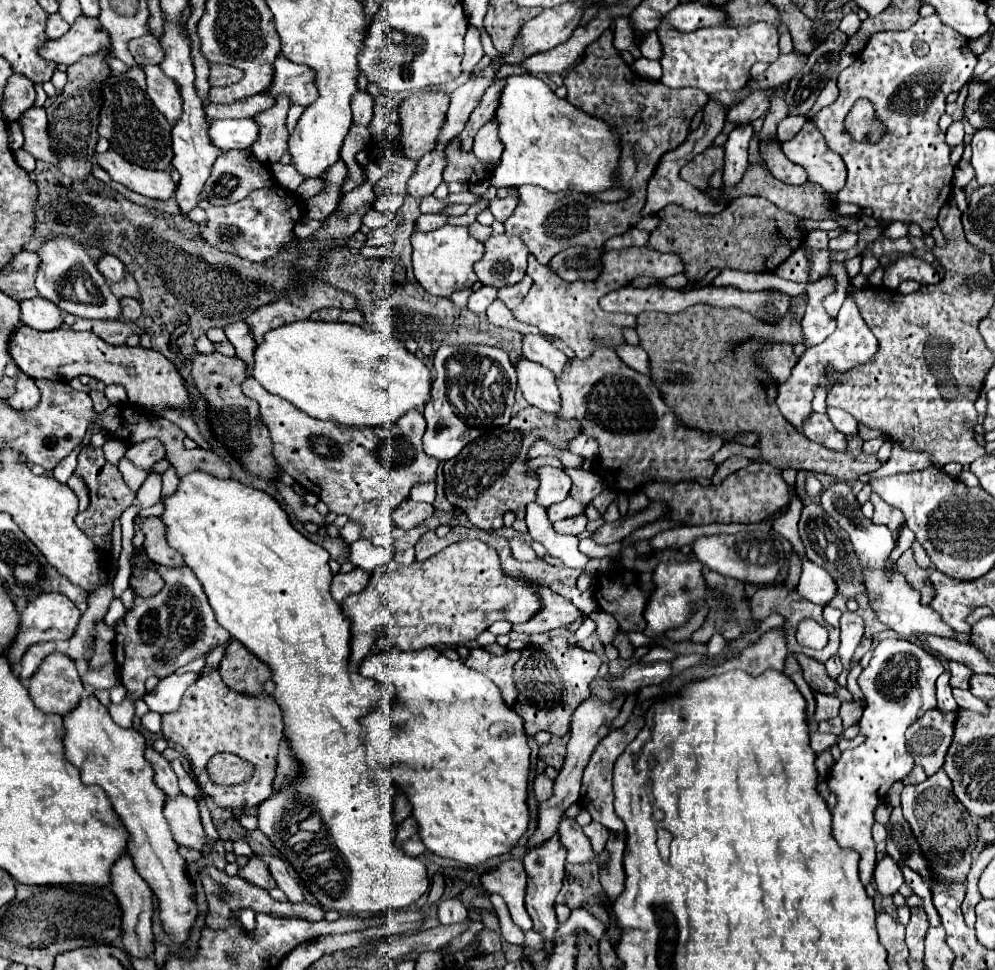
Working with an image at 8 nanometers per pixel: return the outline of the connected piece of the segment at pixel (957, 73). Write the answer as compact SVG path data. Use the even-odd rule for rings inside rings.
M936 14L920 18L912 28L904 32L880 32L870 38L866 48L856 56L854 64L850 64L838 76L840 94L832 102L832 106L822 108L814 116L814 124L826 138L828 146L842 156L848 168L848 182L844 190L838 192L840 202L852 202L860 208L872 208L876 222L886 228L896 220L916 222L924 234L938 224L938 212L948 202L952 192L952 170L950 166L950 146L946 144L944 132L938 128L938 120L944 114L946 96L950 92L958 92L966 82L972 80L972 72L976 66L976 56L970 52L966 38L948 28L938 20ZM858 98L868 98L876 108L876 120L882 122L886 132L880 142L856 142L844 128L844 118L850 112L852 104Z

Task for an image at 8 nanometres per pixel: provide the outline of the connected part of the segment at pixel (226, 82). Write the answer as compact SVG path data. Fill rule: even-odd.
M210 64L210 86L230 86L238 80L242 80L244 72L238 70L238 68L232 68L232 66L226 66L226 64Z

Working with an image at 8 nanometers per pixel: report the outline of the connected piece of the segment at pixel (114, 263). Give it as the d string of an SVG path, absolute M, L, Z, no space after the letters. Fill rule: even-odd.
M104 254L104 258L98 260L98 270L102 272L102 276L106 276L112 282L120 282L126 276L126 268L120 260L116 260L116 256L112 254Z

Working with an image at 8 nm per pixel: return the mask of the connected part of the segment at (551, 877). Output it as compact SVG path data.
M554 834L546 842L542 842L536 848L530 848L530 852L524 856L524 868L528 874L528 888L526 888L526 910L530 918L534 920L534 930L542 934L548 944L546 950L552 950L552 940L554 940L554 930L558 926L556 914L554 914L554 900L562 888L564 880L564 866L566 866L566 848L560 844L560 836Z

